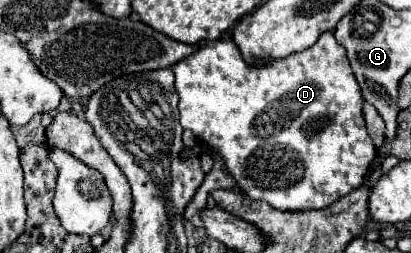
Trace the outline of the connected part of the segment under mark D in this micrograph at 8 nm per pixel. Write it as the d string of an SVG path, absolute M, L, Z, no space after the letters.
M324 32L318 38L318 42L304 52L296 52L296 54L290 54L282 60L274 60L274 62L266 62L266 64L254 64L254 66L250 66L250 64L246 64L246 60L242 60L240 48L234 42L216 40L216 42L204 42L202 46L192 56L188 56L188 58L184 58L184 60L180 60L172 66L172 70L176 74L176 92L180 96L180 106L178 106L180 108L180 124L182 124L182 128L192 130L194 136L200 142L210 146L224 160L224 166L228 168L228 172L236 180L236 186L248 198L264 200L276 210L302 212L302 210L312 210L312 208L326 208L332 202L336 202L338 198L346 196L348 192L352 192L354 188L364 184L364 176L368 174L370 164L376 158L376 148L370 140L370 134L368 134L368 128L366 128L366 122L364 122L360 86L358 86L356 78L352 76L344 48L340 48L340 44L336 42L332 32Z

